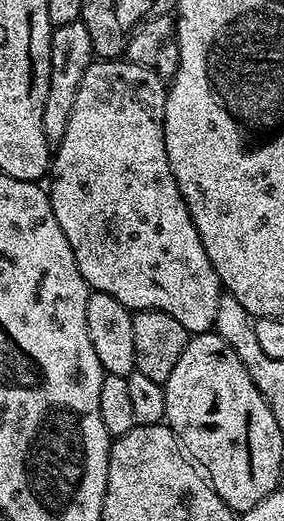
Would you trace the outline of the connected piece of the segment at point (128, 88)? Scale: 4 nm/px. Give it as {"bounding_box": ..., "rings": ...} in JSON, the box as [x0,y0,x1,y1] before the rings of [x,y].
{"bounding_box":[49,58,221,335],"rings":[[[126,58],[99,59],[92,61],[89,69],[85,69],[85,77],[81,77],[81,85],[77,89],[77,101],[73,101],[73,113],[69,113],[69,125],[65,128],[65,137],[53,151],[53,162],[49,167],[49,194],[51,208],[57,217],[57,225],[61,225],[61,233],[65,233],[65,241],[69,241],[69,249],[73,249],[73,257],[77,261],[77,269],[81,269],[81,277],[86,281],[91,291],[109,293],[121,305],[132,312],[160,311],[169,313],[191,335],[201,335],[210,332],[215,326],[217,317],[217,301],[221,294],[221,284],[209,257],[205,253],[205,245],[201,245],[201,237],[193,225],[193,217],[181,197],[181,189],[173,177],[173,169],[169,169],[169,157],[165,153],[165,101],[167,87],[164,80],[157,77],[151,67],[142,67],[136,63],[128,63]]]}

